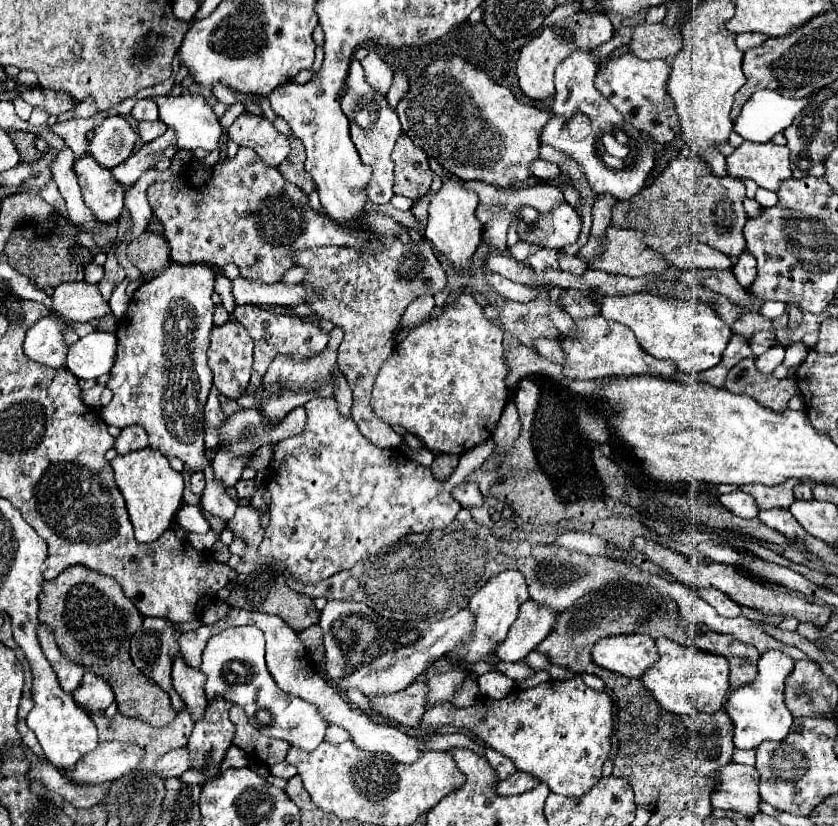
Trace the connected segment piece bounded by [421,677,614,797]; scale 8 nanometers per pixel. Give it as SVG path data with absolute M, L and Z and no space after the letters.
M580 677L568 681L546 681L530 689L512 689L504 699L480 697L474 705L458 709L448 703L436 703L426 707L421 720L422 726L435 729L445 725L454 725L474 733L484 745L500 751L510 757L520 771L526 771L540 781L544 781L552 793L578 797L588 793L602 779L602 765L610 755L610 735L614 729L612 699L604 691L594 691L584 685Z

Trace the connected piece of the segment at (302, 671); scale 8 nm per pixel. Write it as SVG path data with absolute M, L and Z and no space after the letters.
M232 609L226 617L222 617L220 621L216 621L214 625L202 625L194 631L186 631L178 637L178 647L180 647L180 655L186 661L186 665L198 669L200 661L202 661L202 651L208 643L208 639L220 631L224 631L226 627L232 625L256 625L264 637L266 637L266 663L268 663L268 671L274 677L276 685L286 691L288 695L296 695L306 699L308 703L316 705L322 713L322 717L330 723L330 725L338 725L342 729L346 729L350 733L352 743L358 749L370 751L370 753L388 753L390 757L394 757L400 763L410 763L410 761L418 761L418 757L422 757L424 749L418 743L416 737L410 737L406 733L402 733L396 727L390 725L376 725L370 717L366 717L364 713L360 713L356 707L352 707L350 703L346 703L342 699L342 695L338 693L338 689L334 689L328 681L324 681L324 677L320 673L316 673L308 661L306 661L306 649L302 645L302 641L298 639L298 635L276 615L264 615L264 613L254 613L254 611L244 611L244 609Z

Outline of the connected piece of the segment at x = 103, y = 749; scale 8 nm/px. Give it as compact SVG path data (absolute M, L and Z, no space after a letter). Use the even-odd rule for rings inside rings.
M110 741L98 745L94 751L84 755L74 771L64 773L74 783L96 785L102 781L114 781L138 767L142 761L142 749L138 745L128 745L120 741Z

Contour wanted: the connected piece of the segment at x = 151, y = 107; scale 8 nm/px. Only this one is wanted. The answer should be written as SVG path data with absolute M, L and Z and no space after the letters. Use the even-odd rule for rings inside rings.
M140 99L134 109L132 109L132 117L136 121L156 121L158 119L158 105L152 101L152 99Z

